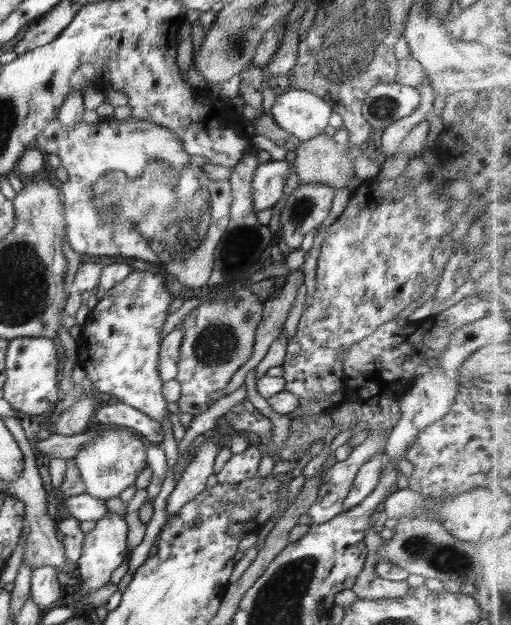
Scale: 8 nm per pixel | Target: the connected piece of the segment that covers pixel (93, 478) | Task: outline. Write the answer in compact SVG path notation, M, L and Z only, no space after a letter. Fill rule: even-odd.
M101 425L96 427L99 433L76 455L74 461L85 483L85 492L92 497L106 500L117 497L128 487L132 487L137 477L148 467L146 442L135 432L125 428L113 428Z

